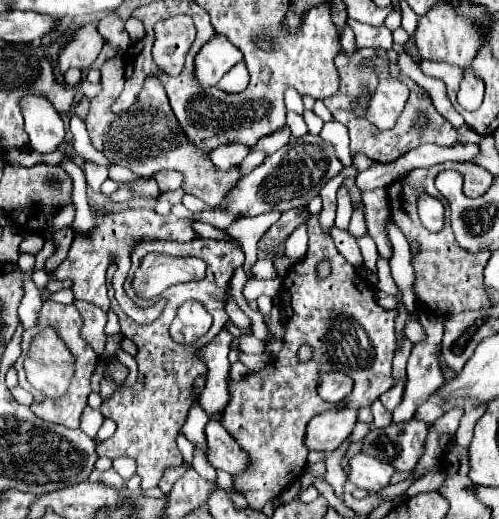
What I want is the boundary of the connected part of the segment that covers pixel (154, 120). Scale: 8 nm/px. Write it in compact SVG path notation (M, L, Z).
M112 58L103 64L101 68L101 94L91 100L91 108L87 114L87 132L91 138L91 144L103 152L111 162L119 166L131 168L141 178L153 178L157 170L163 168L177 168L185 174L183 188L187 194L193 194L201 198L207 204L221 204L229 188L239 180L241 172L239 168L233 168L229 172L217 172L207 156L201 154L199 148L187 142L183 130L179 128L175 114L169 106L167 94L155 76L147 76L143 90L139 92L135 104L121 114L113 114L109 108L119 97L125 84L123 61Z

